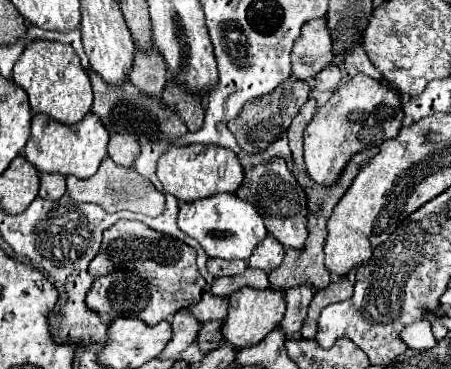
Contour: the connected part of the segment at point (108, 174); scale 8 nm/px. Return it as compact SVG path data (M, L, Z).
M105 156L99 170L87 180L67 176L67 192L75 202L95 202L105 212L129 210L129 212L139 212L145 216L159 216L165 210L165 196L147 178L139 176L135 168L127 170L127 168L117 166L109 156Z

